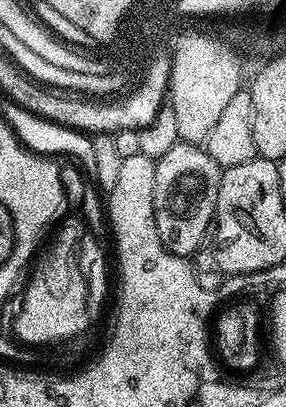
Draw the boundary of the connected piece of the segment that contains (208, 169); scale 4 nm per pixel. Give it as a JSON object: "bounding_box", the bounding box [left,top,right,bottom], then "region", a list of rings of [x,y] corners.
{"bounding_box":[155,142,221,257],"region":[[[179,142],[167,150],[157,161],[155,170],[155,226],[159,230],[159,238],[163,246],[171,254],[192,257],[192,252],[205,240],[205,231],[210,231],[217,215],[217,195],[221,185],[221,169],[216,162],[209,157],[204,147]]]}

